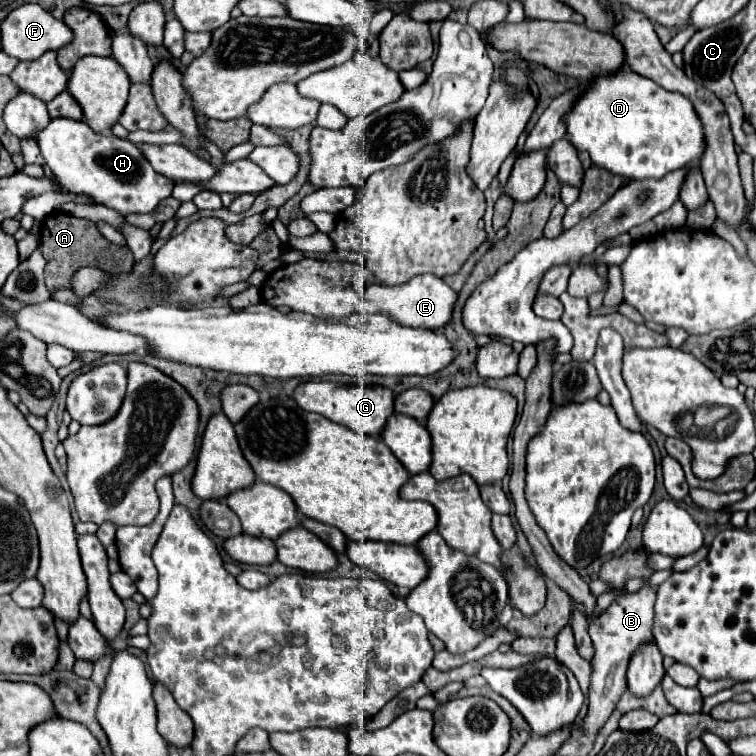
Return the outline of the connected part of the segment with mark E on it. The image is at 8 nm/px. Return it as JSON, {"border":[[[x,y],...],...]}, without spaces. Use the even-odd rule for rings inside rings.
{"border":[[[431,274],[415,276],[407,284],[401,284],[401,286],[391,286],[391,288],[389,286],[373,286],[373,290],[377,292],[377,296],[381,296],[385,314],[393,316],[397,322],[401,322],[405,326],[431,328],[431,330],[439,330],[451,322],[453,306],[459,296],[441,278],[431,276]]]}

